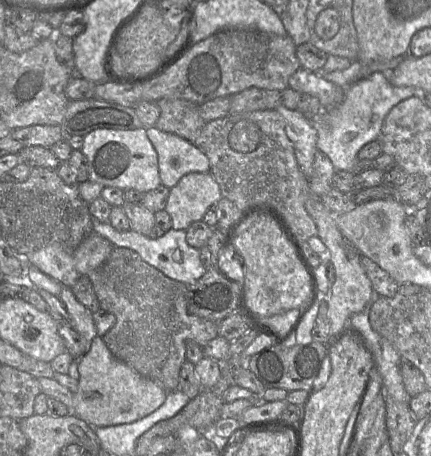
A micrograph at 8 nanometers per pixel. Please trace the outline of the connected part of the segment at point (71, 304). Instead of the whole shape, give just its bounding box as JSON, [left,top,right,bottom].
[60,286,98,347]

